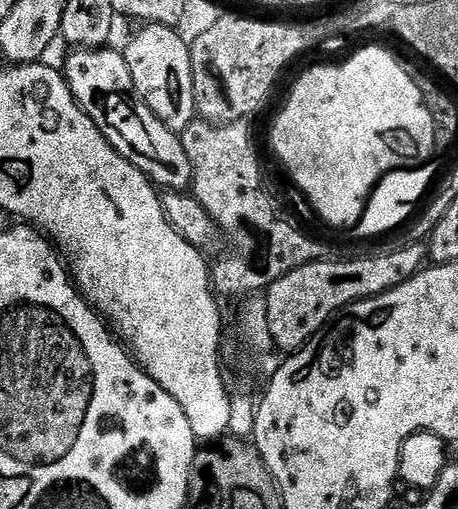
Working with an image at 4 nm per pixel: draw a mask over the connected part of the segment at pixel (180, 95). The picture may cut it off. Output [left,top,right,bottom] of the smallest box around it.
[124,24,195,135]

